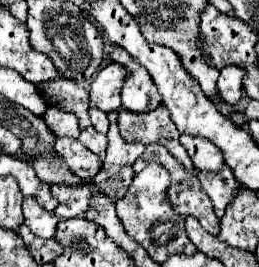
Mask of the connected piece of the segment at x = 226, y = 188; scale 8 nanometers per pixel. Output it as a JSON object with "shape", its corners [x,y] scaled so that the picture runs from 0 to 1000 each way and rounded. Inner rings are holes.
{"shape":[[[869,622],[853,644],[768,644],[761,652],[776,674],[784,712],[807,727],[838,816],[861,809],[876,764],[907,742],[907,719],[923,719],[938,697],[907,674],[900,644],[884,622]]]}

